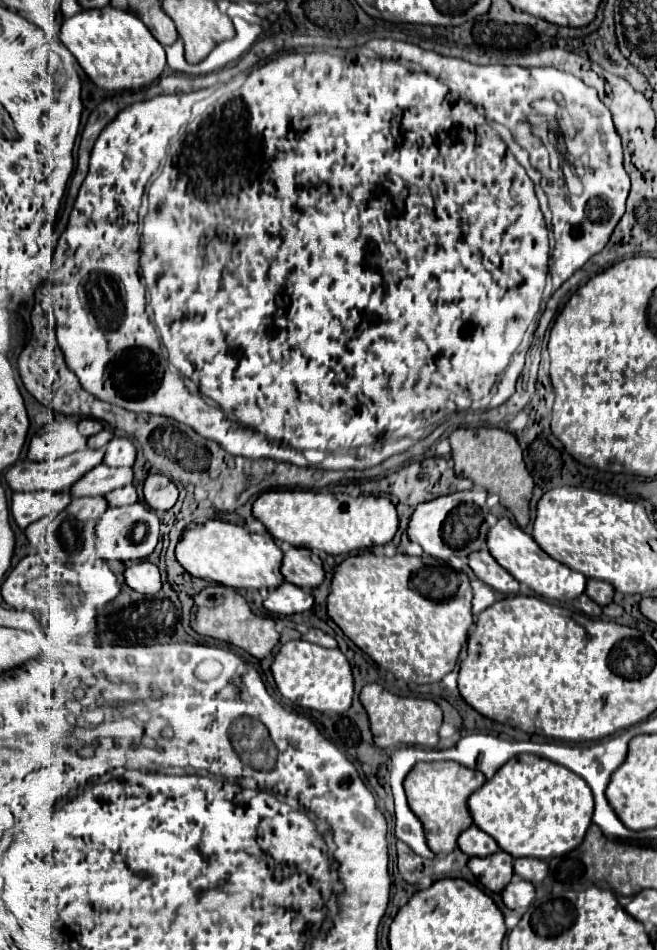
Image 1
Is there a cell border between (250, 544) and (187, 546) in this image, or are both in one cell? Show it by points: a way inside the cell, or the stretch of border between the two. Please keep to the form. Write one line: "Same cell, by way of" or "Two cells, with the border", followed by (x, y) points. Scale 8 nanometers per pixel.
Same cell, by way of (219, 550)

